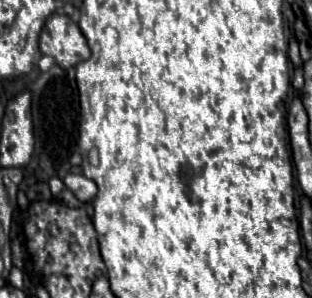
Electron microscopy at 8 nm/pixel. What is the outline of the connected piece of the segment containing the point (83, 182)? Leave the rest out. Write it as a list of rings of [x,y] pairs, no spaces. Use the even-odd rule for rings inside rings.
[[[67,174],[63,182],[65,182],[65,186],[67,186],[81,202],[91,202],[91,200],[93,200],[95,190],[97,190],[97,186],[95,186],[93,180],[85,178],[83,174]]]

